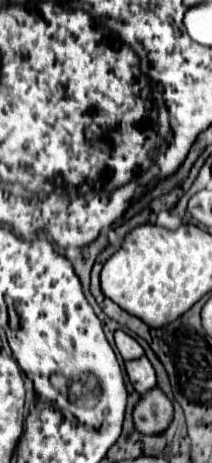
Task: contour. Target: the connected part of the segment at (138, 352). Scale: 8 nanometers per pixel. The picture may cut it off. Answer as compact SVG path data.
M120 329L114 333L114 343L116 343L116 347L118 347L124 361L138 359L138 357L144 355L144 349L138 345L138 341L134 337L130 337L128 333L120 331Z

